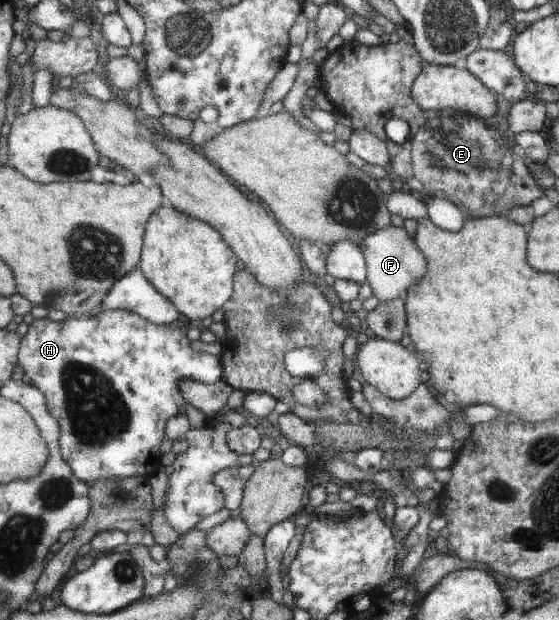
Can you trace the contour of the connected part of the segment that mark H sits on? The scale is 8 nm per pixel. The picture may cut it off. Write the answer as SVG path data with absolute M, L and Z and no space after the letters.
M124 309L100 311L92 317L66 316L56 323L34 318L19 351L19 366L28 381L44 396L48 413L59 427L59 453L70 466L71 473L87 485L96 479L112 477L152 477L160 465L160 443L167 420L178 414L184 404L178 383L180 378L203 384L223 379L221 359L211 353L192 348L186 338L186 326L156 325Z

